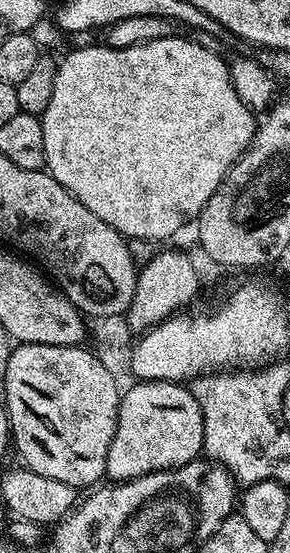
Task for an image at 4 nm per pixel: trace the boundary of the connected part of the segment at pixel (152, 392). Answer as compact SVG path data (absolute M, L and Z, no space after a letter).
M165 381L132 382L132 387L122 392L119 397L117 413L117 429L113 433L113 441L109 445L107 457L108 480L124 483L137 477L145 477L149 473L157 473L165 469L180 467L203 455L203 418L201 405L193 397L193 393L182 383L166 383Z

